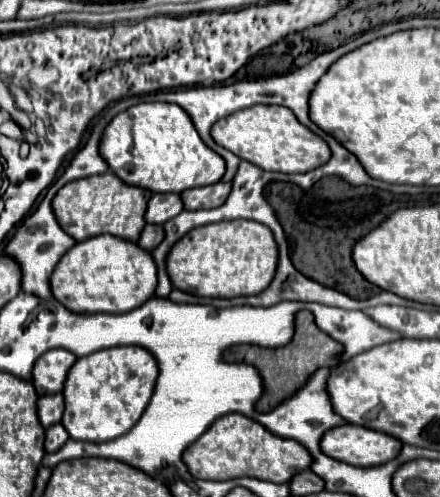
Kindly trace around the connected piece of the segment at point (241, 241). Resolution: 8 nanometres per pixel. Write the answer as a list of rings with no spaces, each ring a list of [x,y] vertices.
[[[231,220],[231,222],[217,222],[193,228],[183,236],[167,256],[167,272],[175,288],[205,296],[205,298],[235,298],[235,296],[251,296],[263,292],[271,278],[275,278],[275,266],[279,264],[279,250],[275,246],[275,238],[267,226],[261,222],[251,220]]]

